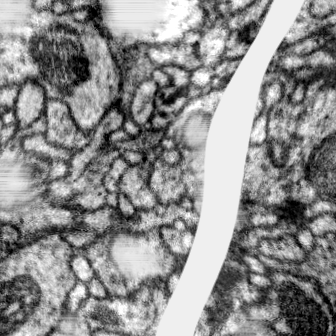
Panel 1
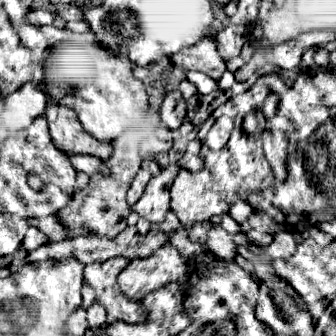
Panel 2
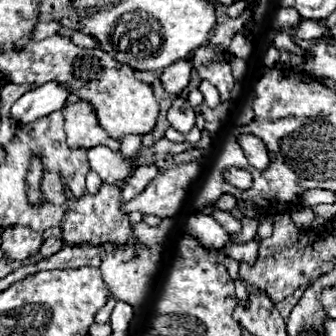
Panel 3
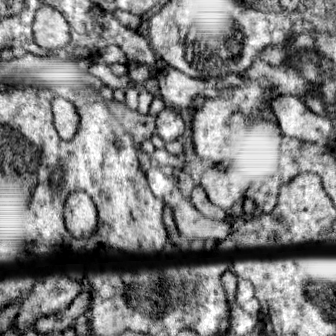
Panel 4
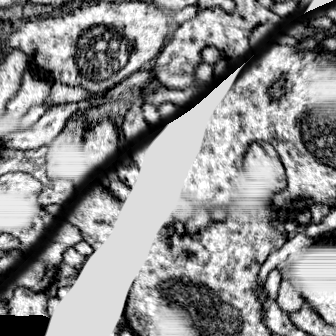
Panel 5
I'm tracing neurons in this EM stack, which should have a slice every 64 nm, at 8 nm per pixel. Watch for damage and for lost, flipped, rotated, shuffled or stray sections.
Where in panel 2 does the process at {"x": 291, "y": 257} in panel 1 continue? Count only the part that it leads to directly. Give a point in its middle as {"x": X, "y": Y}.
{"x": 284, "y": 245}

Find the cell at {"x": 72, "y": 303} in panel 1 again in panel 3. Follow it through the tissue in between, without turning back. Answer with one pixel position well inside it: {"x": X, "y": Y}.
{"x": 99, "y": 333}

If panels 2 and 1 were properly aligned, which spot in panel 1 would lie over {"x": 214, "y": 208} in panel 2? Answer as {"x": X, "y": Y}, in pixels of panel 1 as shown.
{"x": 191, "y": 199}

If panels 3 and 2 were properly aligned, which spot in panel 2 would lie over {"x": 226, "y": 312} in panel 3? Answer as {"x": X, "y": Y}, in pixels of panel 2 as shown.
{"x": 251, "y": 310}

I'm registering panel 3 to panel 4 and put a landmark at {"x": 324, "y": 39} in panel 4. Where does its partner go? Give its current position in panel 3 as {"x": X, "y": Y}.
{"x": 34, "y": 35}

